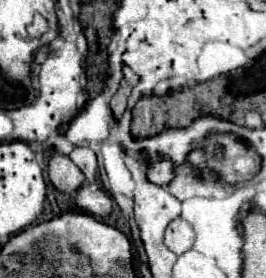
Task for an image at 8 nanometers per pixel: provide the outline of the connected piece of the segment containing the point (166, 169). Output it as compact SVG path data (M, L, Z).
M167 159L153 161L151 165L147 165L147 177L149 177L149 181L153 181L157 185L167 185L173 179L171 161L167 161Z

